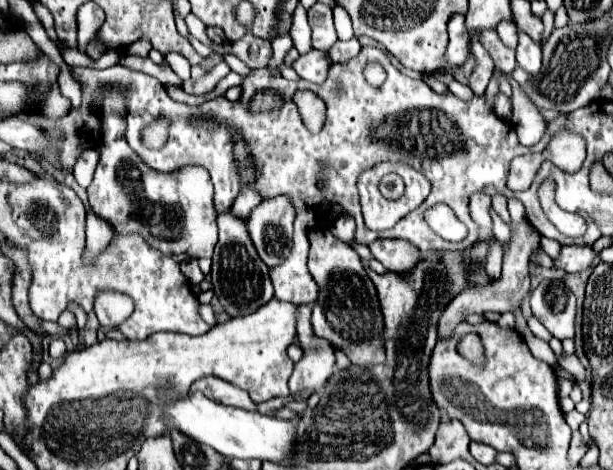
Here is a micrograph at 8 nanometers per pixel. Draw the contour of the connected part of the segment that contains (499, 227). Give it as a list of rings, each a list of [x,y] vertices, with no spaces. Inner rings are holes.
[[[492,207],[491,218],[493,220],[493,234],[500,241],[503,251],[505,252],[505,245],[511,236],[510,227],[502,221]]]

